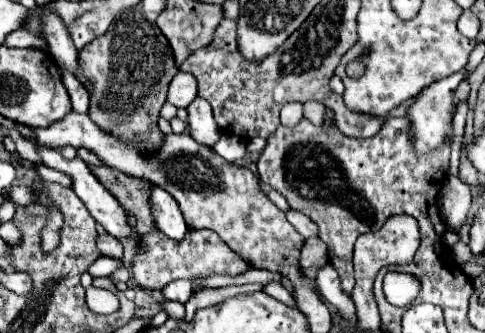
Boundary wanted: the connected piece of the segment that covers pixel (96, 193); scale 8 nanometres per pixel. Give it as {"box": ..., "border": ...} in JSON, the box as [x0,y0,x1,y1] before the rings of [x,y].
{"box":[38,149,142,245],"border":[[[38,149],[38,153],[40,153],[40,157],[44,159],[44,163],[46,163],[48,167],[52,167],[52,169],[56,169],[56,171],[62,171],[62,173],[66,173],[68,177],[72,177],[72,189],[74,189],[74,193],[82,199],[82,203],[86,205],[86,209],[90,211],[90,215],[92,215],[110,235],[114,235],[114,237],[118,237],[118,239],[128,237],[128,239],[134,239],[134,241],[140,245],[142,235],[140,235],[138,231],[130,229],[124,207],[122,207],[122,205],[118,203],[118,199],[92,175],[92,171],[88,169],[88,165],[86,165],[82,159],[76,157],[76,159],[68,161],[68,159],[64,159],[64,157],[60,155],[60,151],[56,151],[56,149]]]}

